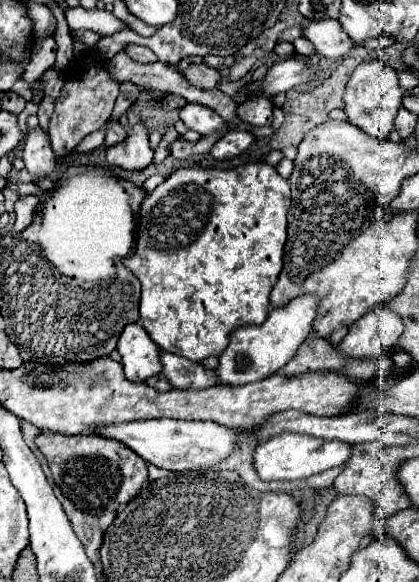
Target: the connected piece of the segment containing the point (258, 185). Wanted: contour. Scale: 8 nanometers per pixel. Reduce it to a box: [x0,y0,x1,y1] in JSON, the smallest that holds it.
[123,162,289,362]

